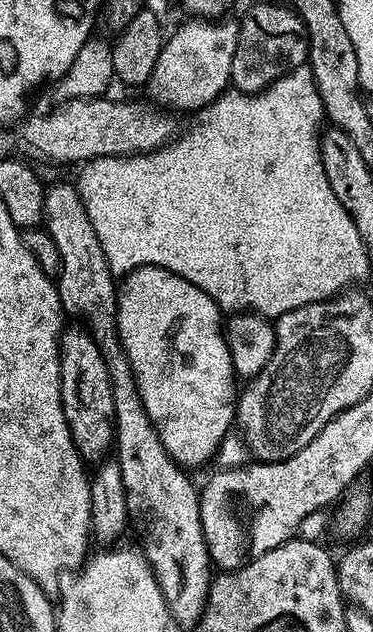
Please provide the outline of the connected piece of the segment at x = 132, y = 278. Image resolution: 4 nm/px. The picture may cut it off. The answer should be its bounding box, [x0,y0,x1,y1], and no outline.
[117,266,239,466]

